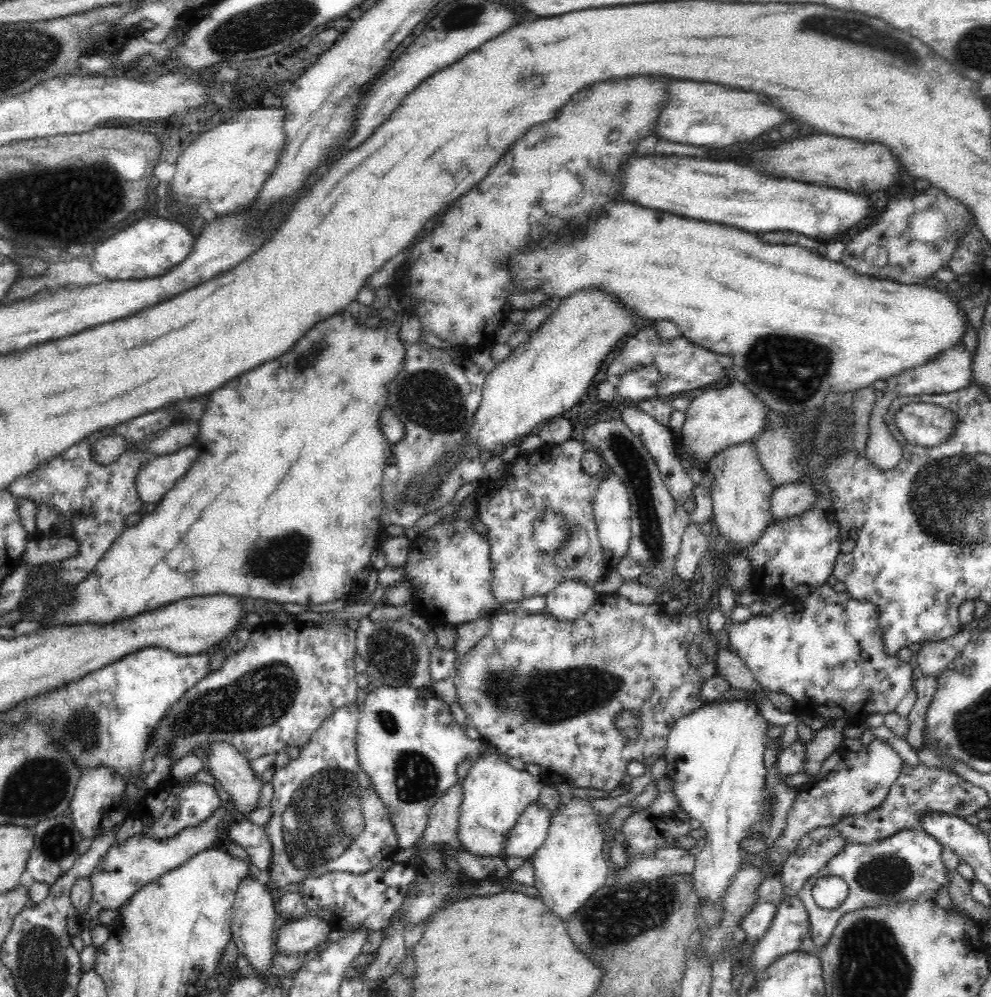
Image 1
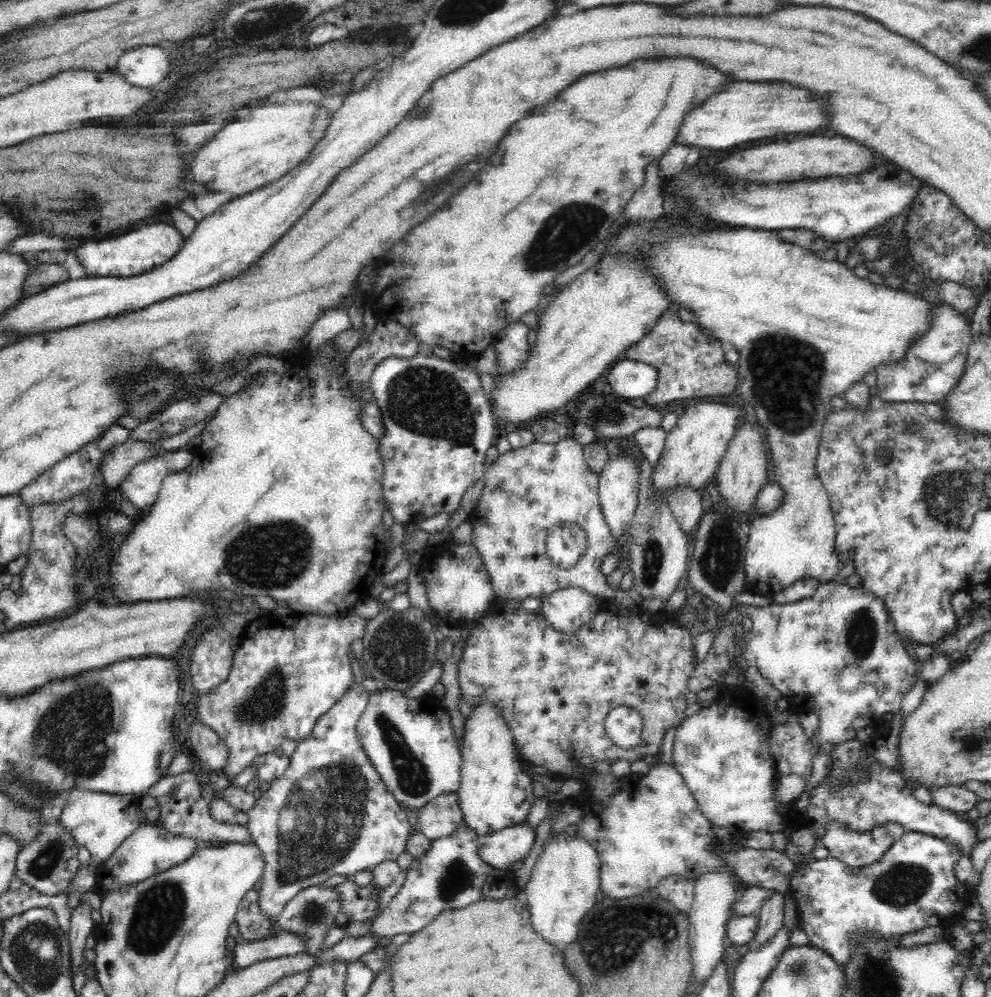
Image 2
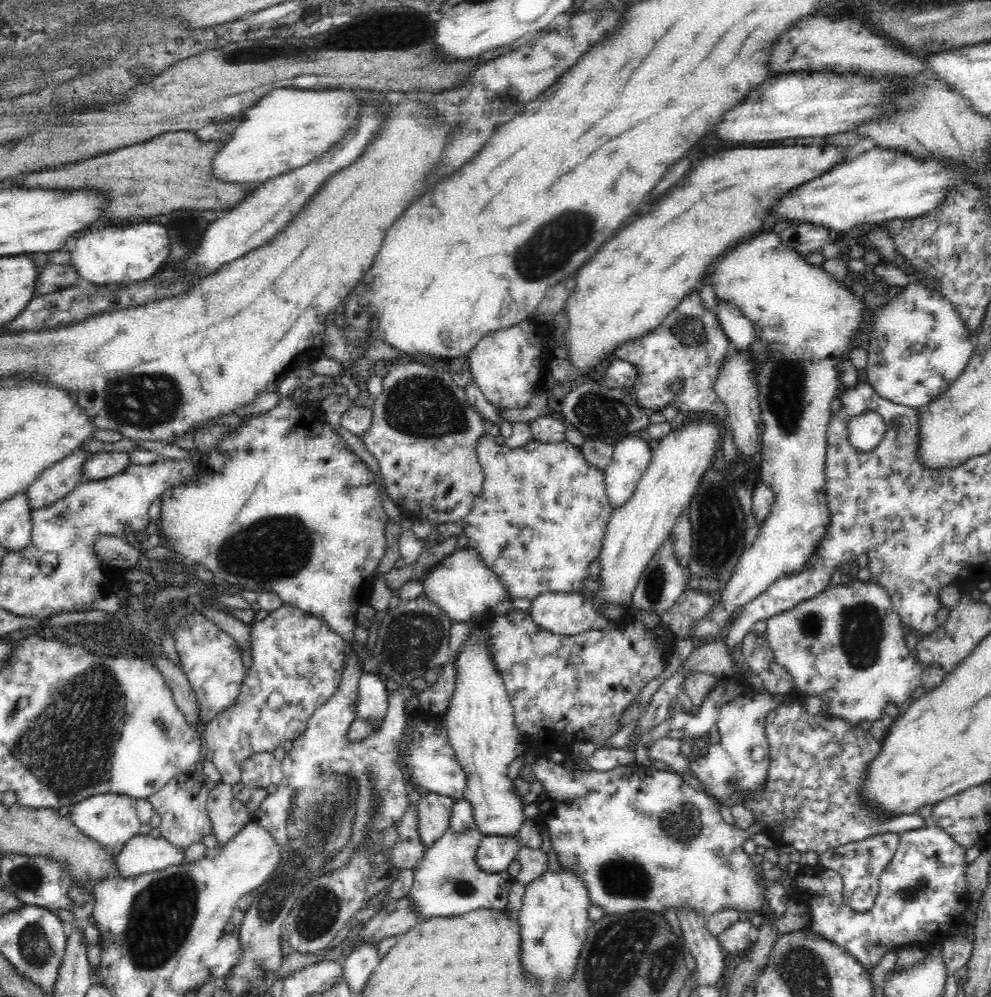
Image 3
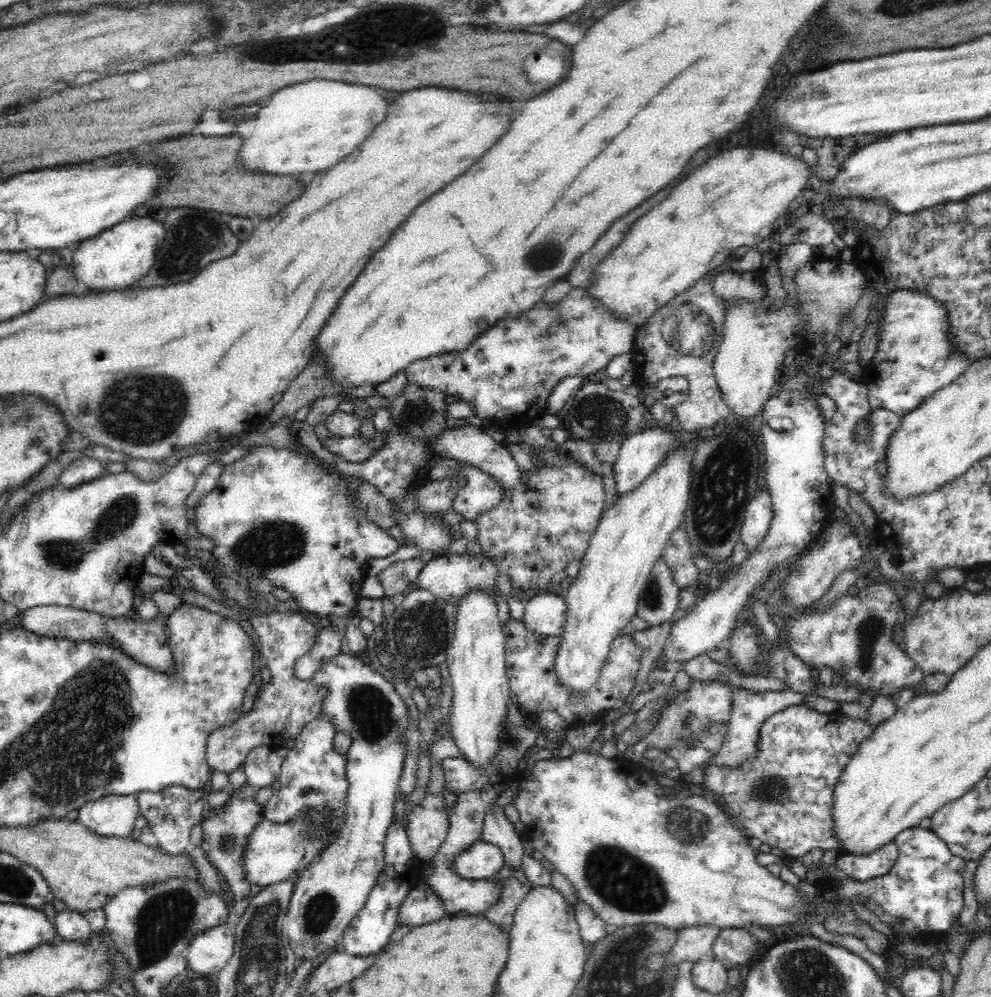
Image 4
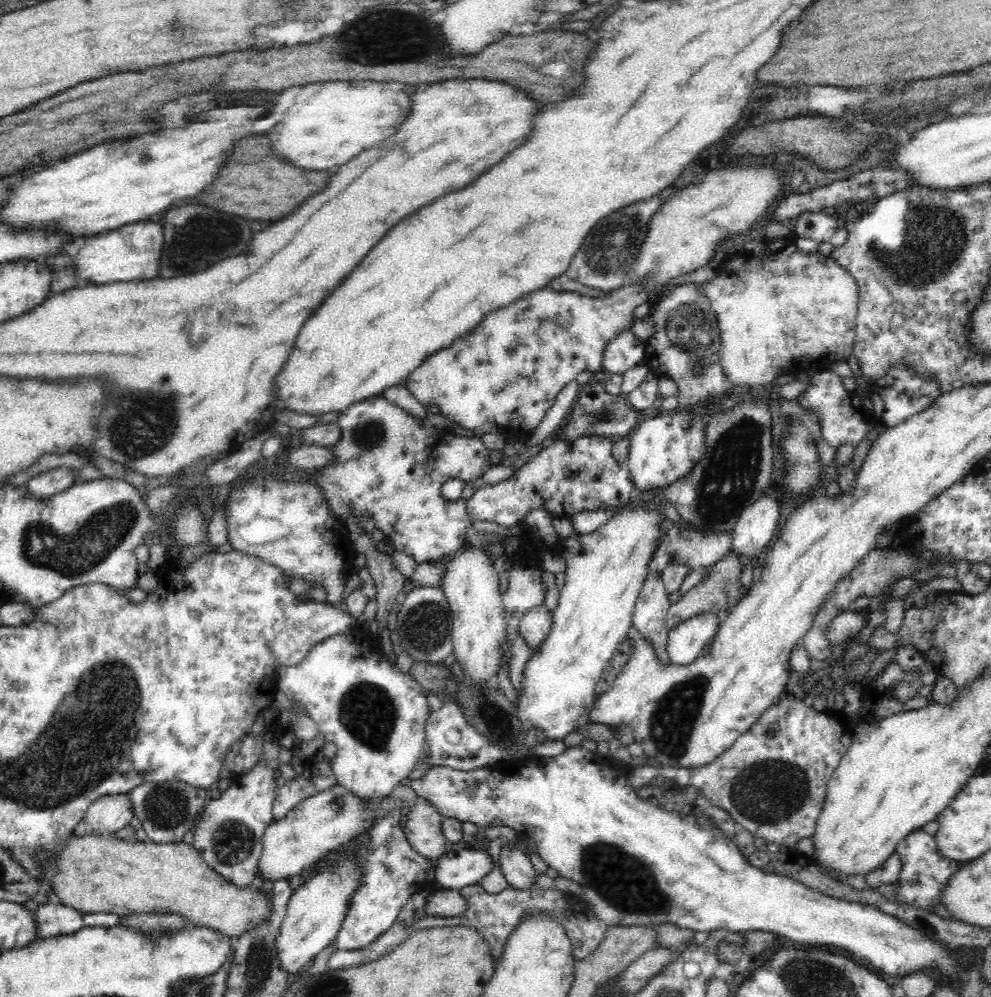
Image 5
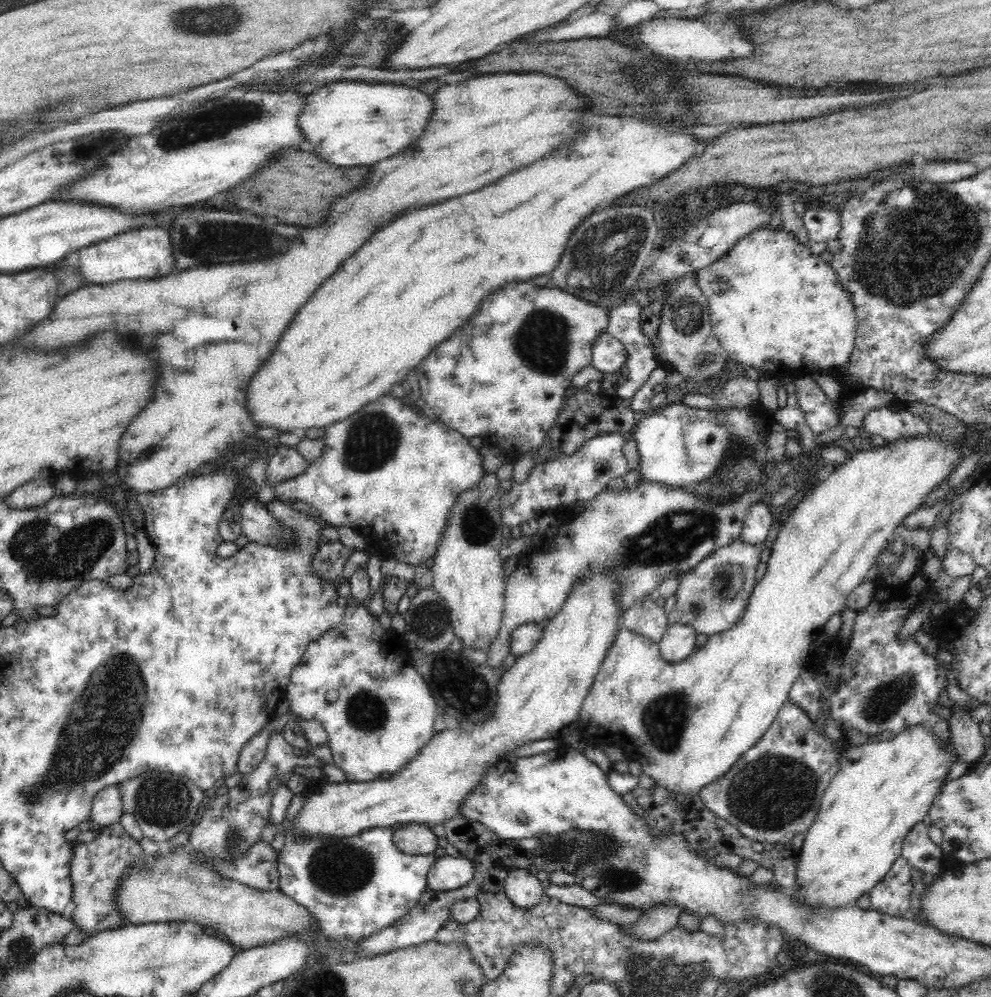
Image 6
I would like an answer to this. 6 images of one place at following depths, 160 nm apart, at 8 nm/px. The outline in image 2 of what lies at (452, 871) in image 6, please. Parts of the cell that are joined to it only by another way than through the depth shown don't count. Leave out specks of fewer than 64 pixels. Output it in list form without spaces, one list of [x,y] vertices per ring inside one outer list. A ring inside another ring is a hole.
[[[523,823],[478,837],[477,851],[492,868],[510,869],[514,862],[528,856],[534,837],[532,828]]]

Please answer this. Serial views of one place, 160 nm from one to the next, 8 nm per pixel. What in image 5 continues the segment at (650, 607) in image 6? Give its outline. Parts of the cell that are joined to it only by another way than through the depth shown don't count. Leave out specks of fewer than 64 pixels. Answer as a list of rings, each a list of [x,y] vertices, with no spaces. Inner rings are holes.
[[[654,573],[648,574],[636,598],[631,627],[652,642],[652,647],[656,649],[656,655],[662,664],[670,663],[666,651],[669,634],[666,619],[671,605],[661,578]]]

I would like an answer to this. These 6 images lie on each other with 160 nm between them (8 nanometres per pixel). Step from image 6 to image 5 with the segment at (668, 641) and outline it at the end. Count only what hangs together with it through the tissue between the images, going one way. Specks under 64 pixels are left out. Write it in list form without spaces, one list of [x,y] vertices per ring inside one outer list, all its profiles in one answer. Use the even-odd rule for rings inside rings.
[[[706,613],[689,618],[678,624],[678,626],[669,629],[666,644],[669,662],[682,666],[694,662],[694,658],[698,657],[703,652],[703,647],[707,643],[711,643],[713,634],[716,634],[716,629],[721,621],[722,620],[718,619],[716,613]]]

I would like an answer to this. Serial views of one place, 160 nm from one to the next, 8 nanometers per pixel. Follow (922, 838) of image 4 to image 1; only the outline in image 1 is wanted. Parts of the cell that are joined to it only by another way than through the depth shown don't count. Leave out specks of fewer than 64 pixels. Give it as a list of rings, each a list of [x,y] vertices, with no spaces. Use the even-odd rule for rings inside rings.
[[[922,828],[899,830],[888,838],[867,845],[845,844],[838,854],[834,854],[803,884],[797,894],[808,913],[808,936],[814,943],[816,954],[831,941],[840,917],[845,914],[865,908],[895,907],[906,901],[936,903],[935,898],[940,890],[946,888],[949,892],[949,877],[942,863],[942,849],[942,844]],[[827,876],[842,878],[848,885],[844,902],[834,910],[820,908],[812,894],[815,882]]]

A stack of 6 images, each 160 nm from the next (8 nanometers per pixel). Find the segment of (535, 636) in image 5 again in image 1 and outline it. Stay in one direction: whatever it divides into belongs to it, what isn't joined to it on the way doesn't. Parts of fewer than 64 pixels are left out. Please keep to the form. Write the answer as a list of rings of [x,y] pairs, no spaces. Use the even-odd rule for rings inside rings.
[[[562,582],[545,596],[546,611],[558,620],[574,620],[586,614],[600,598],[593,588],[580,582]]]

